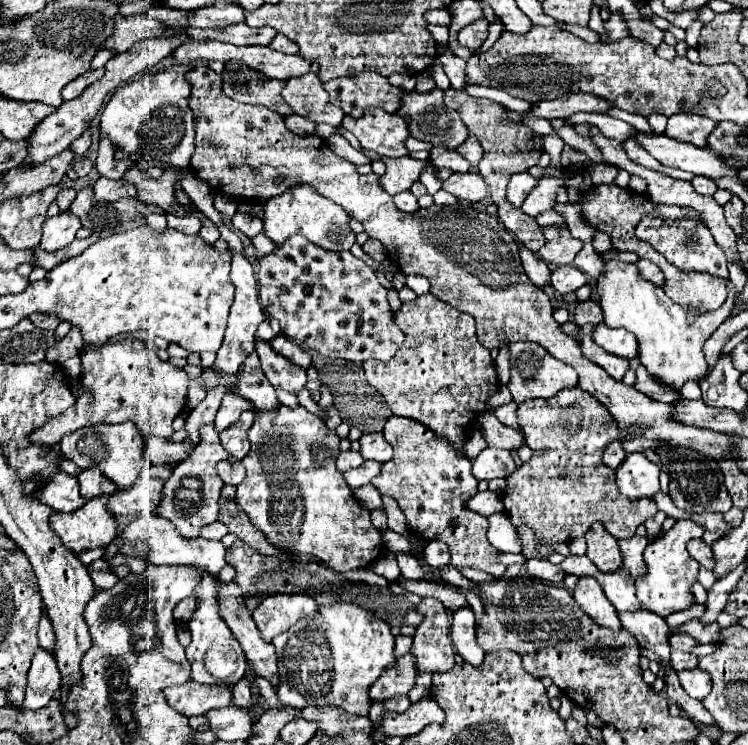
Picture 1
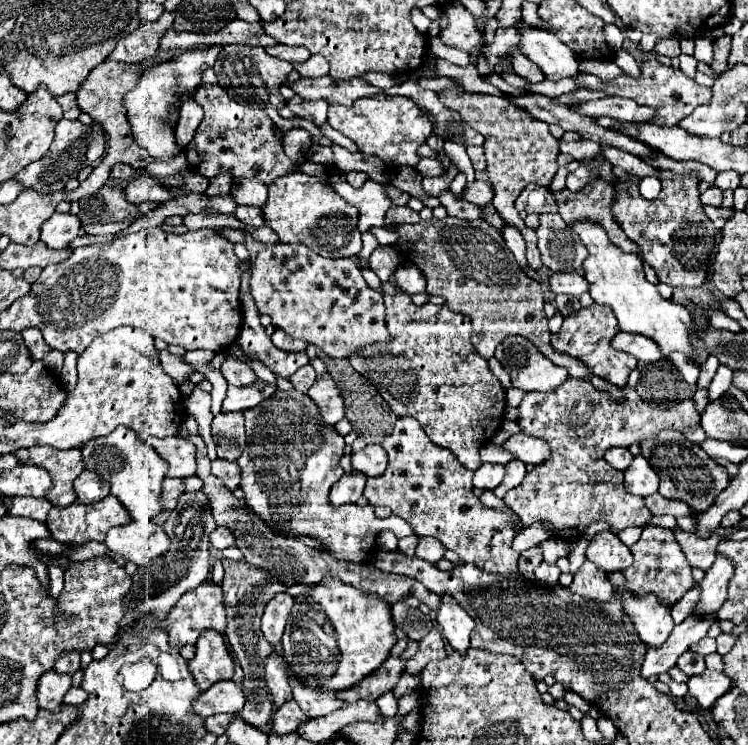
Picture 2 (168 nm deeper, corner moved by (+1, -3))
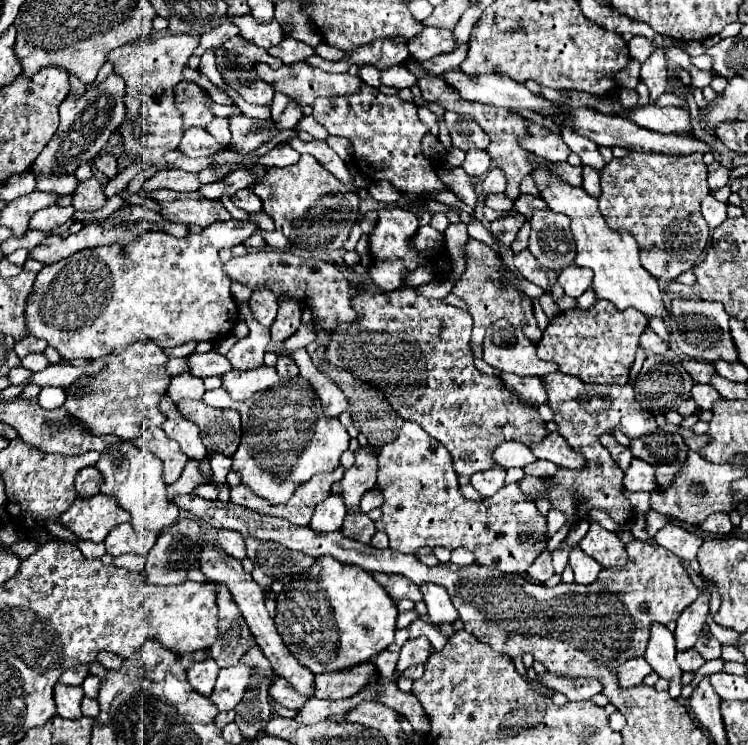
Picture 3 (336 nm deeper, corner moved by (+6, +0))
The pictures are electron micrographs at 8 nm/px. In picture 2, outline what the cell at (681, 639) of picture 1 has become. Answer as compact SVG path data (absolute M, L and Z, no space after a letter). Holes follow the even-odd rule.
M705 636L701 642L697 642L697 644L693 644L691 646L695 652L699 652L701 656L707 656L707 654L713 654L715 652L715 638L711 638L711 636Z

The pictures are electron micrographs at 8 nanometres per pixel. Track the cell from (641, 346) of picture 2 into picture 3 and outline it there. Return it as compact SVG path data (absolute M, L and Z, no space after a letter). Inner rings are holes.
M646 329L644 335L640 335L640 347L646 353L654 353L654 355L664 355L668 351L668 347L662 343L662 339L652 329Z

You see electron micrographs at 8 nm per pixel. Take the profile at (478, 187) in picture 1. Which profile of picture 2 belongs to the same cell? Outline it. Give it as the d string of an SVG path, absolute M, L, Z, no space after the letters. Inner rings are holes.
M475 182L467 192L463 192L463 200L469 200L469 202L473 202L473 204L477 204L477 206L485 206L485 204L489 204L491 202L491 198L495 196L495 192L493 192L493 186L489 184L489 182Z

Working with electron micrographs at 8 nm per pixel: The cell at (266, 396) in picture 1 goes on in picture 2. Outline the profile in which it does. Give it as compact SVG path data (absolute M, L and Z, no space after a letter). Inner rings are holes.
M227 356L219 370L221 370L223 378L227 380L227 384L231 384L231 386L251 386L251 384L257 380L257 376L255 376L255 372L249 368L249 364L239 362L239 360L233 358L233 356Z

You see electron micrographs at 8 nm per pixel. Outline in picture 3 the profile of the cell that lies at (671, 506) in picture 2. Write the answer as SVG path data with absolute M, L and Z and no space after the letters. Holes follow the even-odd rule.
M626 493L636 513L648 513L650 511L650 493Z

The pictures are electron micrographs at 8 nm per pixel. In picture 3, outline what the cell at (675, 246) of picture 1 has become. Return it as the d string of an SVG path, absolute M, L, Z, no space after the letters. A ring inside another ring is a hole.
M632 151L622 159L612 159L602 169L602 195L600 195L600 213L606 219L608 227L616 231L628 231L640 247L642 267L656 279L674 281L684 271L692 269L702 251L708 245L710 227L704 223L700 213L700 201L708 195L706 183L706 165L702 153L692 155L660 155L660 153L638 153Z

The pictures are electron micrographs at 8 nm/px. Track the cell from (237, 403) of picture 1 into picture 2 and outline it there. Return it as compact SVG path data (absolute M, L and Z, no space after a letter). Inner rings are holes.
M257 380L251 386L229 386L227 396L223 400L223 412L255 408L263 400L267 400L275 390L275 386L269 386L263 380Z

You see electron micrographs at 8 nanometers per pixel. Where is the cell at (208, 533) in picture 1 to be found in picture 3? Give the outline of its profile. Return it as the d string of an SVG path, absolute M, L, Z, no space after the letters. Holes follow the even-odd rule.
M216 531L214 535L214 547L220 549L220 551L226 551L228 555L236 557L236 559L244 559L246 557L246 551L244 551L244 541L240 535L236 535L236 531Z

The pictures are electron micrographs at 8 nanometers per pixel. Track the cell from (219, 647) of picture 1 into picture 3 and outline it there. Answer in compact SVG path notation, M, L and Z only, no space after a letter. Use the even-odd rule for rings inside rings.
M208 657L202 663L194 663L188 669L188 681L192 683L194 691L198 691L200 695L208 697L212 693L212 689L214 689L218 671L220 671L220 667L216 665L216 661L212 657Z

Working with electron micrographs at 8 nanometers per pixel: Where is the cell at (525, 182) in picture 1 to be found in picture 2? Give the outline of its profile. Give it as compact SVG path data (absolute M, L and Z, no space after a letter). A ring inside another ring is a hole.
M529 184L521 196L515 202L515 208L521 212L525 210L527 214L547 214L547 212L557 212L557 202L551 198L551 190L539 184Z

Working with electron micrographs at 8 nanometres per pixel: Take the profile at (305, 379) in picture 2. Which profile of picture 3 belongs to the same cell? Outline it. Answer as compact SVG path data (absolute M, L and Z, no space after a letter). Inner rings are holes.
M280 355L280 357L278 357L276 371L278 371L278 375L280 375L282 379L286 379L286 381L288 381L288 379L296 379L296 375L300 375L294 359L292 359L292 357L286 357L286 355Z

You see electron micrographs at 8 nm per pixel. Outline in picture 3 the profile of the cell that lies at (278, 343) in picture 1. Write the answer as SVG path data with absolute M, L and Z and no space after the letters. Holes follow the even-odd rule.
M294 301L280 303L278 317L274 319L274 323L270 327L272 341L282 343L288 337L292 337L296 333L296 329L300 327L300 315L302 315L302 307L298 303L294 303Z

